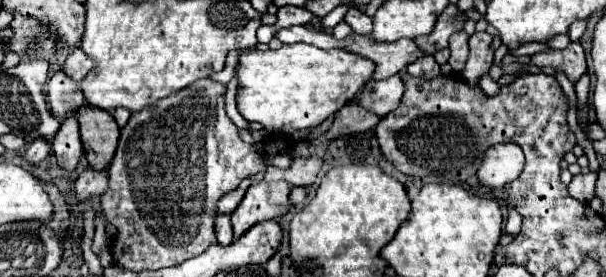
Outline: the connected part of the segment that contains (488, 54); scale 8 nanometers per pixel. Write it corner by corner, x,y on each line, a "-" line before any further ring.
474,32
470,36
470,56
462,76
468,84
478,82
480,74
486,74
488,68
494,64
494,48
492,48
492,34
488,32

